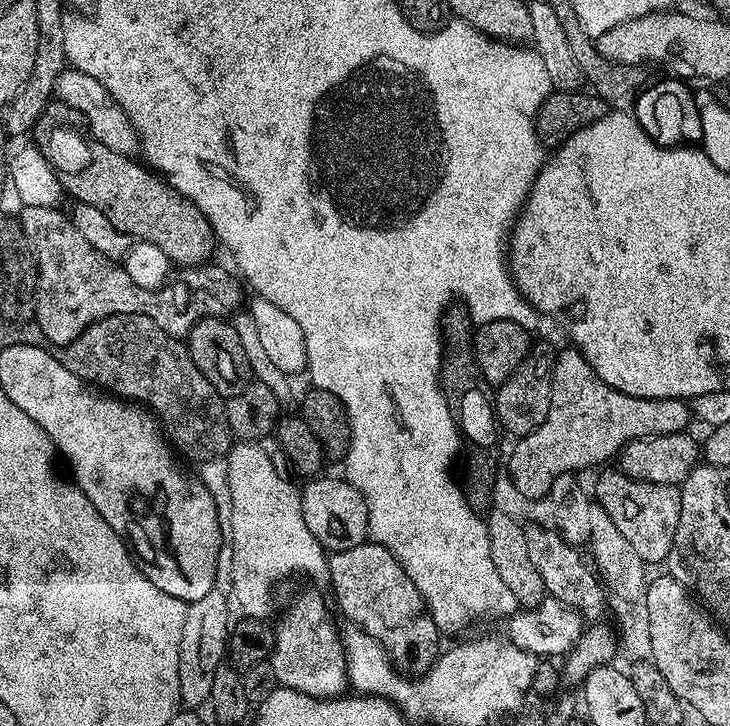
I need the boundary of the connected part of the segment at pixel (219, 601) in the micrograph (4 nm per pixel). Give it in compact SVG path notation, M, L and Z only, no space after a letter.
M213 590L206 598L188 605L186 626L182 626L180 653L176 656L176 682L178 700L185 709L200 710L210 701L210 690L214 690L214 674L225 663L224 651L230 645L230 600L223 591Z

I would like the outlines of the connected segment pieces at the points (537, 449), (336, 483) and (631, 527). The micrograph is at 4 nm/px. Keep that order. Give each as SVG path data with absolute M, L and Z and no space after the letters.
M567 346L568 348L560 348L556 365L552 371L552 389L550 390L550 410L546 414L546 422L542 422L542 426L538 426L538 430L534 430L532 433L528 433L525 436L519 437L515 441L512 448L512 457L508 460L508 472L512 475L512 484L525 496L528 500L540 500L549 495L551 487L554 486L554 480L559 475L566 474L572 471L582 471L584 468L593 468L600 466L603 460L608 460L617 455L620 449L629 444L631 440L637 440L638 438L646 438L647 436L661 436L662 434L674 434L675 432L685 431L689 426L688 423L693 423L694 417L692 415L692 409L685 401L682 400L647 400L646 398L634 398L630 394L622 394L618 390L614 390L614 386L610 386L606 382L602 382L602 378L598 378L598 374L593 370L586 362L586 358L580 353L579 348L575 346Z
M327 474L312 478L303 485L302 516L306 518L306 526L310 526L310 534L318 538L318 542L329 553L350 550L354 546L365 543L368 535L368 504L354 490L354 486L343 478L335 480Z
M604 470L597 478L595 503L600 504L606 514L610 514L610 522L618 526L622 538L634 546L638 558L642 558L645 565L663 565L667 561L674 546L674 534L678 530L680 517L680 489L677 485L651 484L630 478L619 470Z

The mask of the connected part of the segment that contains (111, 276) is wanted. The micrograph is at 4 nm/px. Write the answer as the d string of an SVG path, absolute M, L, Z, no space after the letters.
M30 206L29 208L21 207L19 211L19 224L25 232L33 255L36 256L35 319L40 328L41 337L45 341L48 339L49 345L65 346L77 339L84 328L110 315L146 315L147 318L152 318L166 334L184 338L196 325L196 321L207 316L228 318L241 307L240 299L243 298L245 292L241 281L235 275L232 277L230 273L223 272L220 268L211 268L213 266L211 263L181 267L177 271L180 273L177 276L175 273L160 288L143 288L134 283L130 274L126 274L124 267L117 261L98 254L98 250L94 250L94 246L90 246L90 242L86 242L86 238L78 234L71 219L65 213L64 216L60 213L59 207Z

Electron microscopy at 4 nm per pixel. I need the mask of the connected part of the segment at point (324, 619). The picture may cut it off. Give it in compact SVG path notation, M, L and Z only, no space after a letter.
M298 597L292 604L292 612L275 621L272 646L270 662L283 687L317 696L320 700L331 700L333 696L343 696L349 691L344 642L338 628L336 632L336 624L322 597Z

